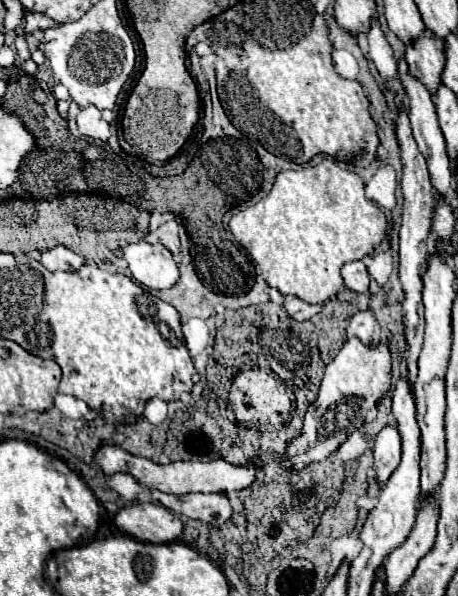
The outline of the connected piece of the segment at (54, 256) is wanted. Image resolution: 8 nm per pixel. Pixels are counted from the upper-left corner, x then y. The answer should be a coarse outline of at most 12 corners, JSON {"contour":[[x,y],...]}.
{"contour":[[66,246],[40,252],[38,262],[48,272],[74,272],[84,264]]}

